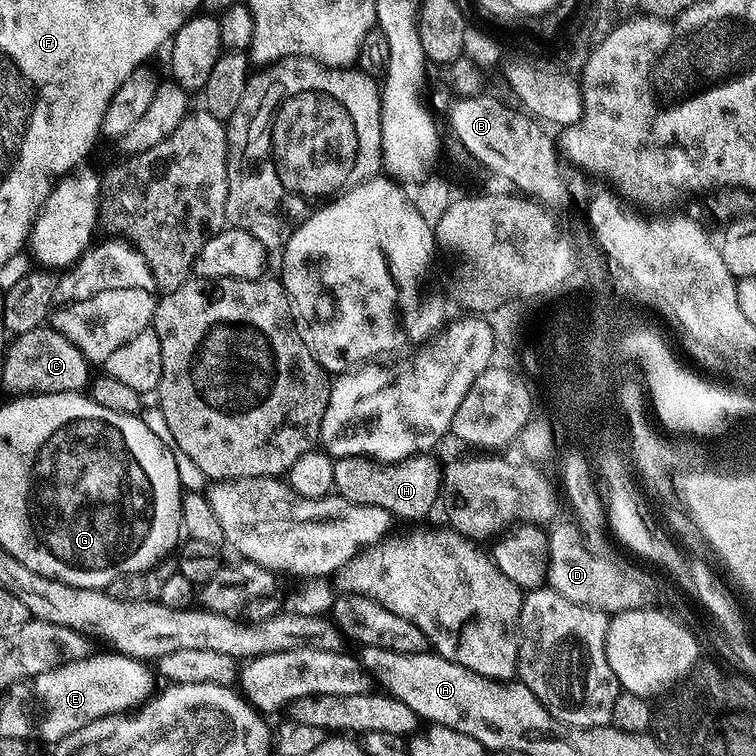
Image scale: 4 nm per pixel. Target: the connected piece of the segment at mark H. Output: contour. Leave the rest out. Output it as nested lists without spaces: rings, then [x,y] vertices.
[[[417,454],[407,456],[404,460],[395,462],[381,462],[366,456],[341,456],[334,466],[335,491],[344,499],[355,504],[378,506],[386,510],[392,518],[401,516],[404,520],[420,522],[424,515],[433,507],[437,507],[440,498],[440,485],[442,483],[442,464],[435,460],[432,454]]]

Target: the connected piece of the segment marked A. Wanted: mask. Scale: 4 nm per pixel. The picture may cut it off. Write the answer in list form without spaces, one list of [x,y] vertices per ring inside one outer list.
[[[365,647],[363,652],[362,663],[374,677],[375,683],[379,687],[381,684],[384,687],[381,689],[387,695],[410,706],[410,710],[414,710],[416,717],[428,724],[446,722],[446,727],[450,728],[452,718],[458,716],[458,708],[462,708],[462,714],[464,714],[464,708],[466,710],[470,708],[468,692],[472,690],[472,686],[476,684],[478,690],[484,690],[490,696],[488,710],[490,710],[492,722],[496,724],[496,730],[492,730],[492,734],[484,738],[488,742],[489,750],[493,746],[498,746],[498,754],[506,754],[506,746],[522,746],[524,742],[520,742],[520,736],[522,734],[530,736],[528,732],[540,728],[542,718],[547,713],[547,710],[542,708],[534,698],[534,694],[530,694],[525,684],[505,682],[501,688],[496,688],[496,680],[494,680],[494,686],[492,686],[492,681],[486,684],[486,676],[484,676],[484,682],[480,682],[480,676],[466,670],[466,666],[458,666],[435,654],[406,656],[401,652],[391,652],[389,648],[369,647]]]

